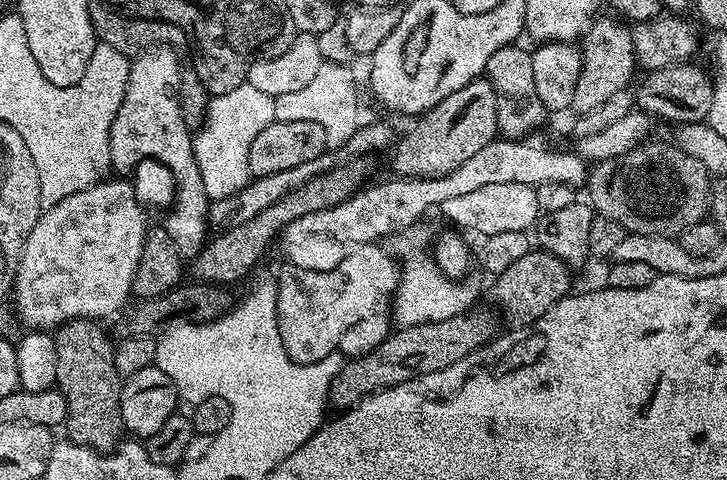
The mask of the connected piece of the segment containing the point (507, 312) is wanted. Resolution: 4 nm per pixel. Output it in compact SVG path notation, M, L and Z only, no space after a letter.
M529 250L510 266L510 270L502 270L502 274L495 277L492 292L496 295L495 307L511 323L516 326L523 326L534 323L550 306L554 306L562 297L569 295L572 288L573 269L554 254L543 250Z

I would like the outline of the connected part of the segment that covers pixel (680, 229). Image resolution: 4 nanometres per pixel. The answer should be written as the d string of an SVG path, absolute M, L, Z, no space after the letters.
M645 142L630 150L624 156L616 156L613 160L601 160L589 171L586 181L588 188L587 203L591 204L596 216L610 218L610 222L618 222L628 234L654 234L679 238L690 226L708 216L708 190L710 177L706 166L698 162L690 154L677 148L675 143L652 144Z

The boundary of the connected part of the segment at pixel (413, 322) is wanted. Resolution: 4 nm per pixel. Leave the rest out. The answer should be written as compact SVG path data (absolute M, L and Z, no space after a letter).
M413 226L405 230L405 232L397 232L390 240L390 251L400 265L400 287L394 293L394 301L396 300L396 320L394 316L394 324L396 328L405 328L406 326L422 326L422 322L446 322L446 318L454 318L455 316L463 316L465 312L469 311L477 303L476 295L479 294L480 288L476 284L464 284L468 282L457 282L453 277L445 276L440 271L439 265L436 264L435 259L430 255L430 238L428 242L428 232L424 226Z

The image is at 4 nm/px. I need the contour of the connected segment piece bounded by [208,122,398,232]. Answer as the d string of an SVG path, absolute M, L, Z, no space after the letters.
M382 122L365 123L361 125L361 128L350 139L336 149L325 150L318 158L312 158L309 162L302 162L301 165L290 167L289 170L255 177L242 190L235 192L234 195L228 195L224 199L213 201L209 205L208 210L209 225L220 232L226 229L233 229L235 226L242 226L243 223L250 222L251 218L260 214L262 210L266 210L267 206L272 206L274 202L280 201L286 194L292 193L300 186L304 186L306 182L310 182L324 173L329 173L330 170L338 165L371 155L372 153L370 152L386 149L389 151L395 145L397 138L397 134L395 135L393 130Z

